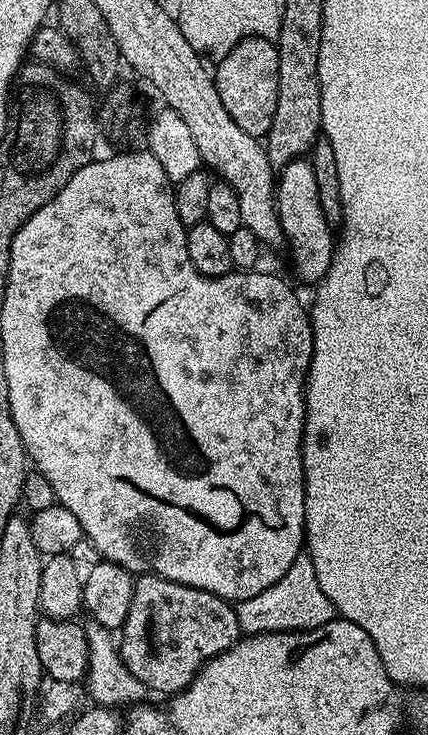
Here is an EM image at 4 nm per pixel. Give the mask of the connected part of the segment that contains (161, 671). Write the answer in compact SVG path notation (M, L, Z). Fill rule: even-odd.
M140 574L135 577L132 585L130 610L126 613L123 628L118 632L118 647L126 670L130 670L130 674L134 674L138 682L142 682L153 693L175 694L187 688L188 683L195 679L197 672L211 657L221 656L231 644L241 639L241 636L235 607L229 601L206 590L186 586L182 582Z

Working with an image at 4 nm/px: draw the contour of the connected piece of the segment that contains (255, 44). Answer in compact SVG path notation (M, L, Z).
M251 36L240 43L239 48L232 48L218 61L214 68L214 79L218 98L222 100L222 106L226 108L226 114L234 118L246 134L257 138L267 137L270 130L270 122L274 122L274 110L278 106L278 50L271 40L263 40L261 36Z

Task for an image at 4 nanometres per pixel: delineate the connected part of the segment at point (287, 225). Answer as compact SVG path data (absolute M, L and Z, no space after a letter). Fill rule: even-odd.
M304 158L291 160L279 169L275 190L276 213L284 231L286 253L292 259L292 268L302 283L315 286L324 279L328 267L332 265L334 228L322 214L322 206L318 202L318 184L314 182L311 163Z

